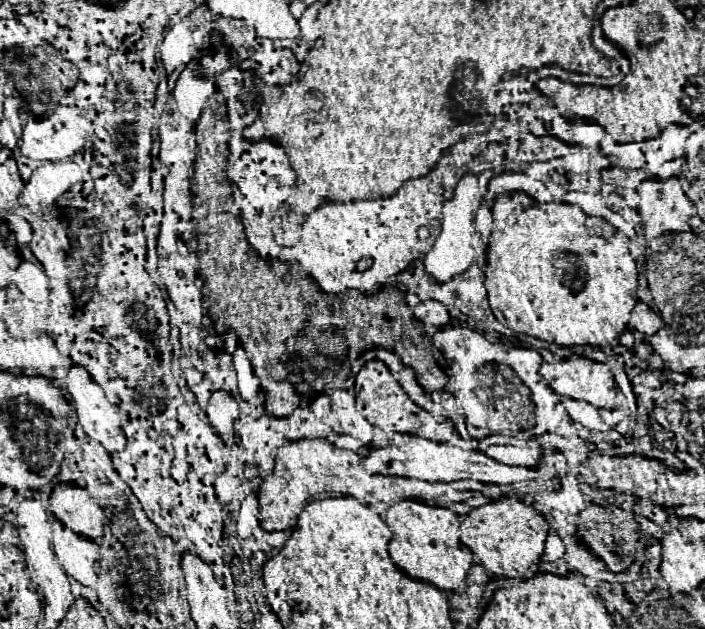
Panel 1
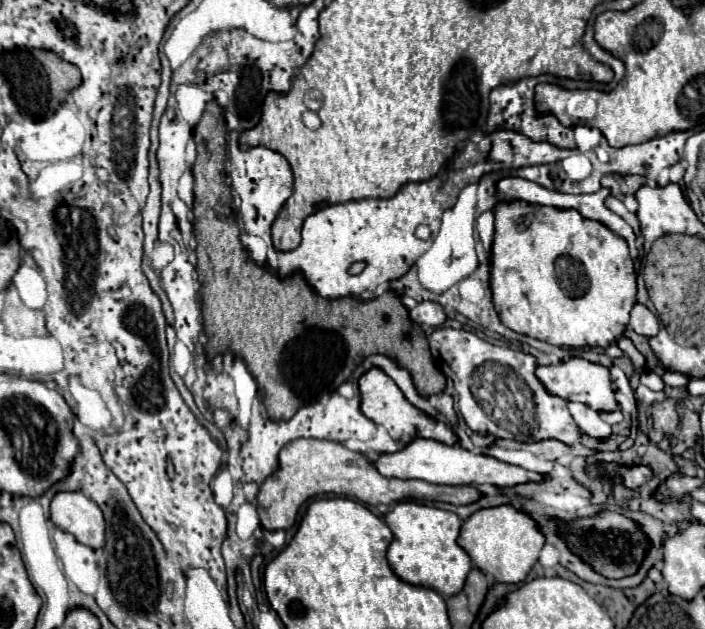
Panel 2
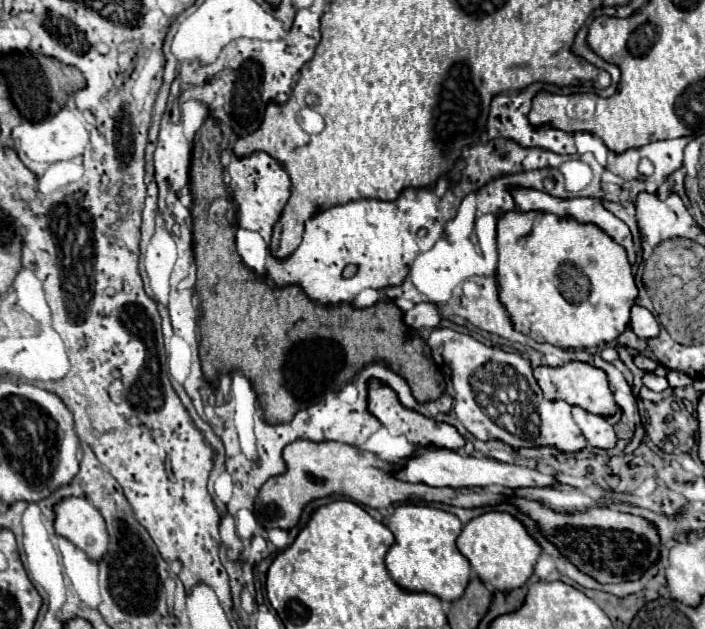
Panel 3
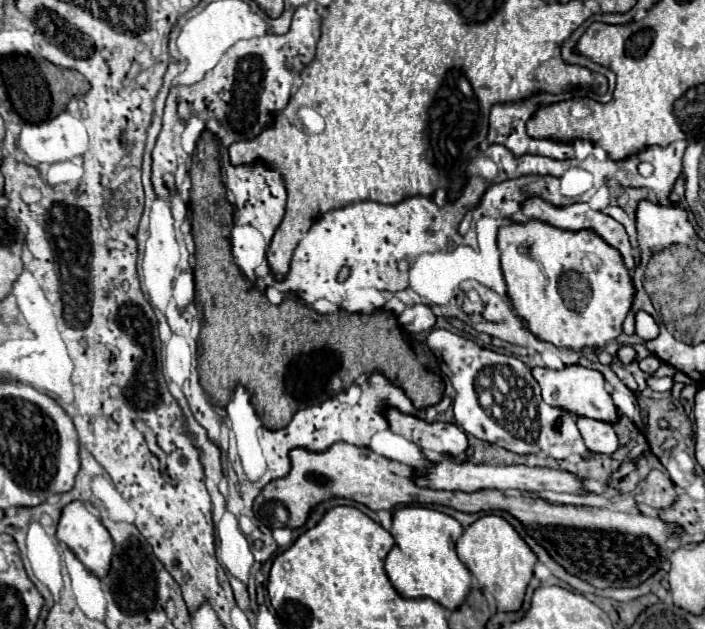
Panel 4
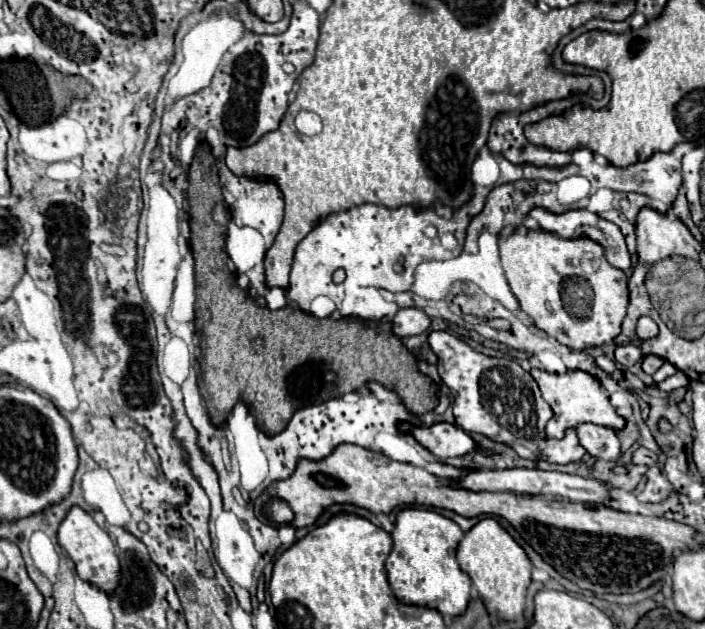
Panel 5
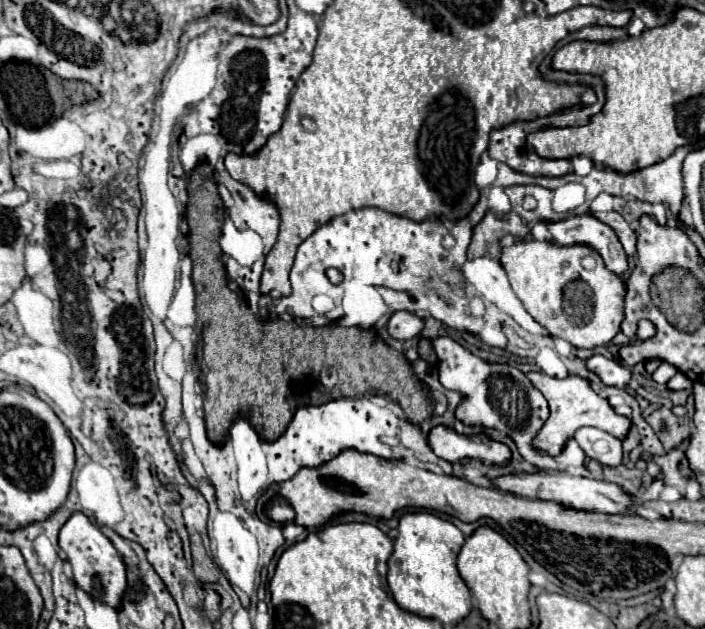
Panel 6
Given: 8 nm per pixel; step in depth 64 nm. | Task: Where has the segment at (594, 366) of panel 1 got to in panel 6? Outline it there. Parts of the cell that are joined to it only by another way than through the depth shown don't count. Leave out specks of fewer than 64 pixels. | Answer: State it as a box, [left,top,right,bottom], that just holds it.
[528,372,630,456]

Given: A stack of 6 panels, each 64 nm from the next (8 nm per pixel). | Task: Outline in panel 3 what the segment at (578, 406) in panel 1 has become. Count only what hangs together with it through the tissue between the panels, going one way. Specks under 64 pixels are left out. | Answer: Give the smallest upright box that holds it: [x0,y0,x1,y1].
[572,406,616,448]

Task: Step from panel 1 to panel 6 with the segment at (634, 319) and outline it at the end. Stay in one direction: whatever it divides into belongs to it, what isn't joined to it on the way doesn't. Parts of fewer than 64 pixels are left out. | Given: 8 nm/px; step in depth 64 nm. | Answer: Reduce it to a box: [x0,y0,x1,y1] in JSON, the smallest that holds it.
[636,318,656,340]

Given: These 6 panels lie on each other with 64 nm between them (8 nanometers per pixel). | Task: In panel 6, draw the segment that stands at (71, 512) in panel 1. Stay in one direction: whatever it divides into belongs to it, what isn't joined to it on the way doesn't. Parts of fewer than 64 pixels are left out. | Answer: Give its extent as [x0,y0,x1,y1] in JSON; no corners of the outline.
[58,512,126,608]

